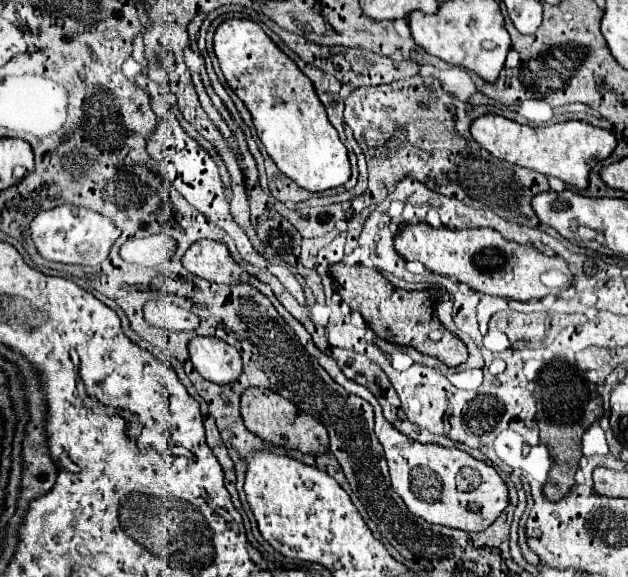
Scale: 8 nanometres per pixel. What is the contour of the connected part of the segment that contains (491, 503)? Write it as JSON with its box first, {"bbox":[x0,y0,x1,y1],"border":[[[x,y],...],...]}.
{"bbox":[305,342,509,532],"border":[[[307,342],[305,348],[309,354],[313,354],[319,360],[319,364],[327,370],[327,374],[337,384],[341,384],[347,392],[365,398],[373,406],[375,434],[385,448],[385,458],[387,458],[389,472],[391,472],[391,484],[393,484],[395,492],[403,498],[403,502],[407,504],[411,514],[423,518],[429,524],[449,526],[449,528],[457,528],[463,532],[481,532],[497,520],[497,516],[509,504],[509,492],[507,492],[507,484],[495,472],[493,466],[487,466],[485,462],[475,460],[471,454],[467,454],[463,450],[443,448],[437,444],[421,444],[421,442],[411,440],[409,436],[401,434],[397,428],[393,428],[385,420],[377,398],[365,386],[347,378],[339,370],[337,362],[333,358],[329,358],[327,354],[323,354],[321,350],[317,350],[317,346],[313,342]]]}

